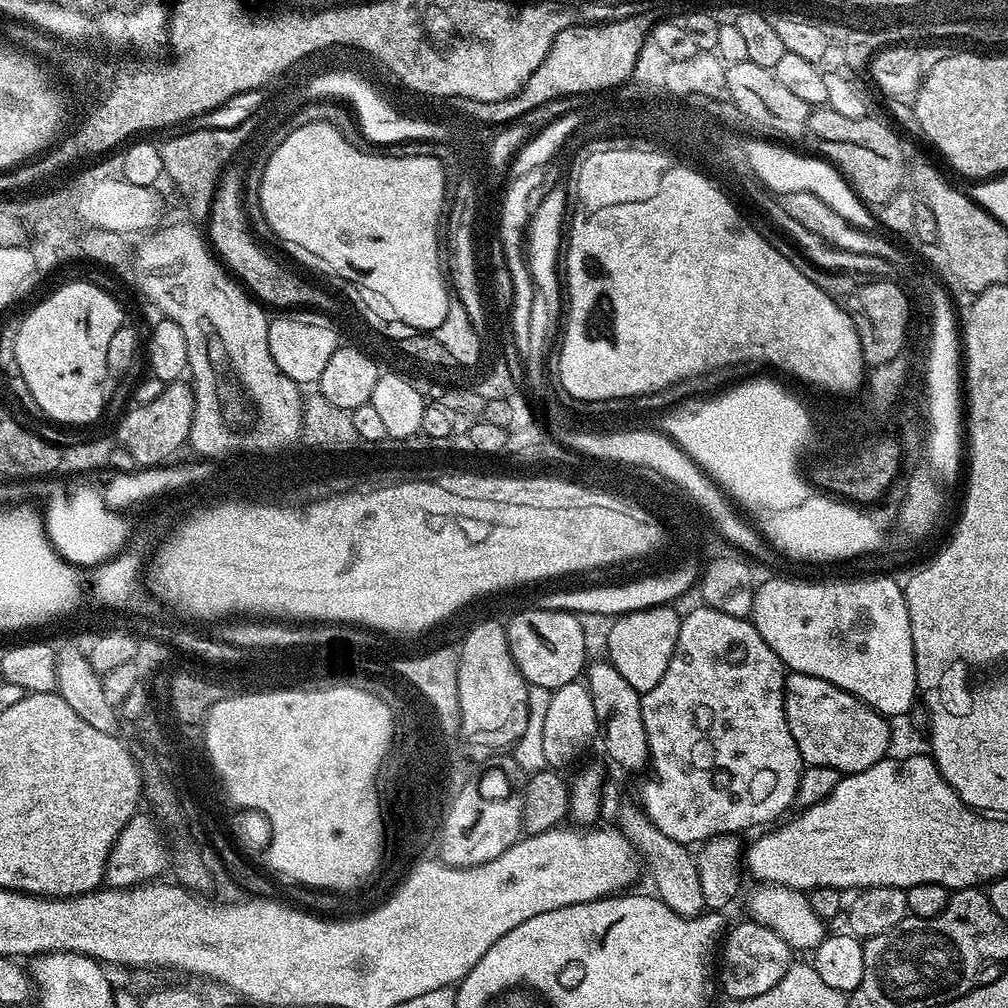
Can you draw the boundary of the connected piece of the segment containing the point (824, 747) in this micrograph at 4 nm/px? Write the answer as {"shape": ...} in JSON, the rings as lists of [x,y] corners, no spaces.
{"shape":[[[789,671],[784,678],[784,709],[805,765],[826,766],[847,774],[866,770],[889,755],[892,732],[886,717],[822,678]]]}

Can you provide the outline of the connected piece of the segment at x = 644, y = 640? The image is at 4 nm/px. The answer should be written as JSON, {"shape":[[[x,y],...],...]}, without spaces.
{"shape":[[[646,608],[619,615],[611,627],[606,659],[618,674],[622,674],[622,678],[626,678],[626,682],[630,682],[630,686],[634,686],[636,692],[643,694],[654,690],[662,674],[666,674],[666,666],[670,666],[682,619],[681,613],[676,613],[674,608]]]}

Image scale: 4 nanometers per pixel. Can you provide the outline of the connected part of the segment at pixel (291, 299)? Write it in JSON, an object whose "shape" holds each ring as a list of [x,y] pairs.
{"shape":[[[241,158],[233,159],[232,163],[225,168],[223,174],[220,176],[220,181],[216,183],[216,193],[213,196],[212,208],[209,210],[208,217],[206,219],[206,226],[208,226],[208,232],[206,228],[206,236],[209,241],[215,242],[220,240],[217,244],[214,244],[214,252],[217,257],[222,261],[225,268],[229,273],[261,305],[269,306],[273,304],[274,307],[280,308],[276,310],[296,310],[292,308],[328,308],[332,304],[333,293],[329,291],[327,287],[319,288],[316,284],[311,284],[308,280],[303,280],[296,272],[291,272],[288,268],[283,268],[283,263],[280,260],[268,260],[268,256],[264,256],[264,252],[260,252],[260,248],[256,248],[257,235],[253,232],[252,228],[244,228],[245,222],[248,221],[248,214],[245,208],[245,192],[236,192],[236,188],[240,188],[240,176],[250,175],[250,166]]]}

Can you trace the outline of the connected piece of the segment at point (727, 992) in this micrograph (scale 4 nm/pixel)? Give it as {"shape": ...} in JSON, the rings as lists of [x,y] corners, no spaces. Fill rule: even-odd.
{"shape":[[[751,918],[745,920],[745,924],[736,924],[733,928],[731,925],[727,929],[718,952],[718,984],[723,995],[730,1000],[758,998],[758,994],[766,994],[766,990],[778,986],[782,974],[786,974],[794,962],[793,948],[774,930],[757,924]]]}

